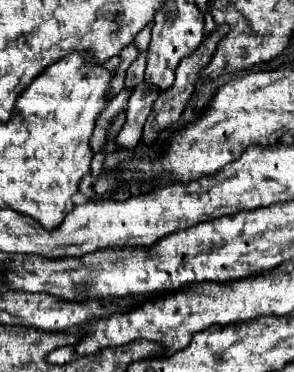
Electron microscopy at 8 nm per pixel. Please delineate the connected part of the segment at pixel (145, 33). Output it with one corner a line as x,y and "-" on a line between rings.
148,22
148,24
144,26
144,30
142,30
142,32
134,38
134,44
140,48
140,52
148,48
148,42
150,42
150,30
152,30
152,26
154,26
154,22

